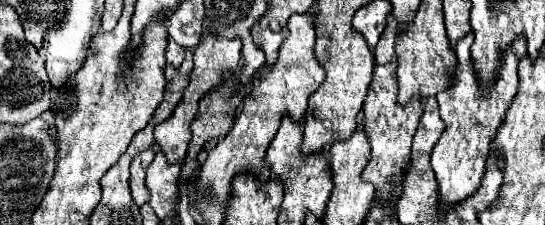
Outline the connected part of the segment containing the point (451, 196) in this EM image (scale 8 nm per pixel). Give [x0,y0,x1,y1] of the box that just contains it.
[432,32,526,208]

